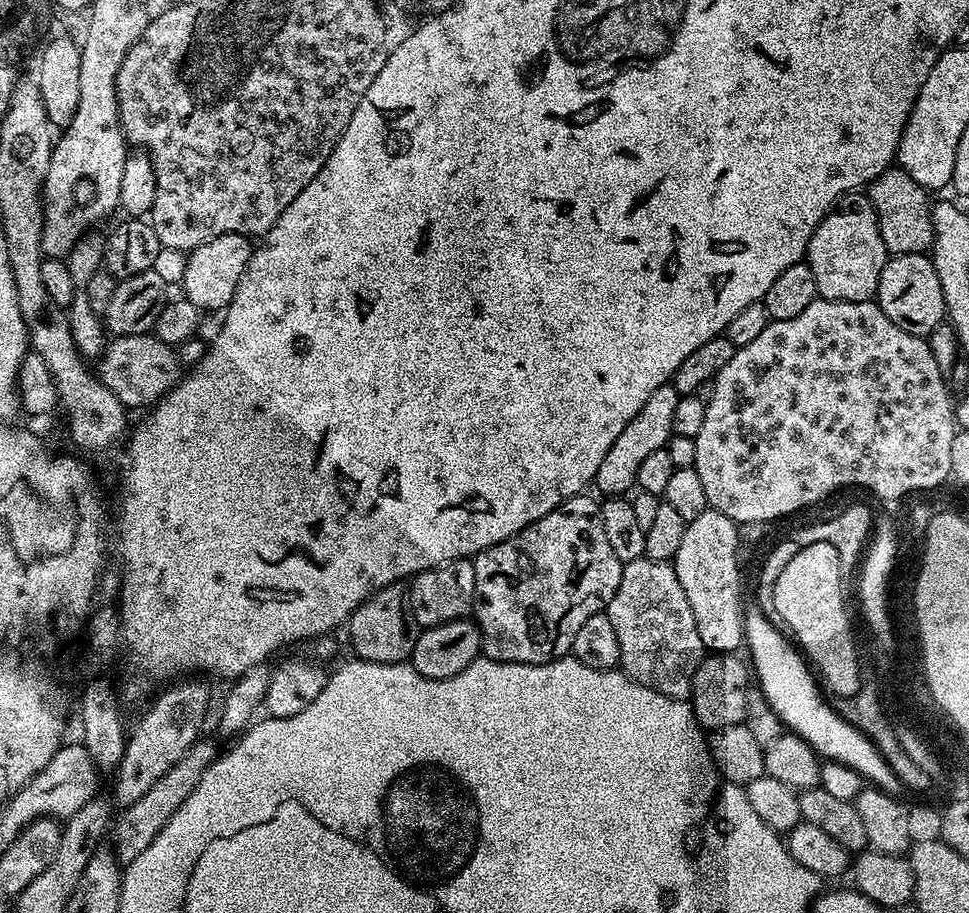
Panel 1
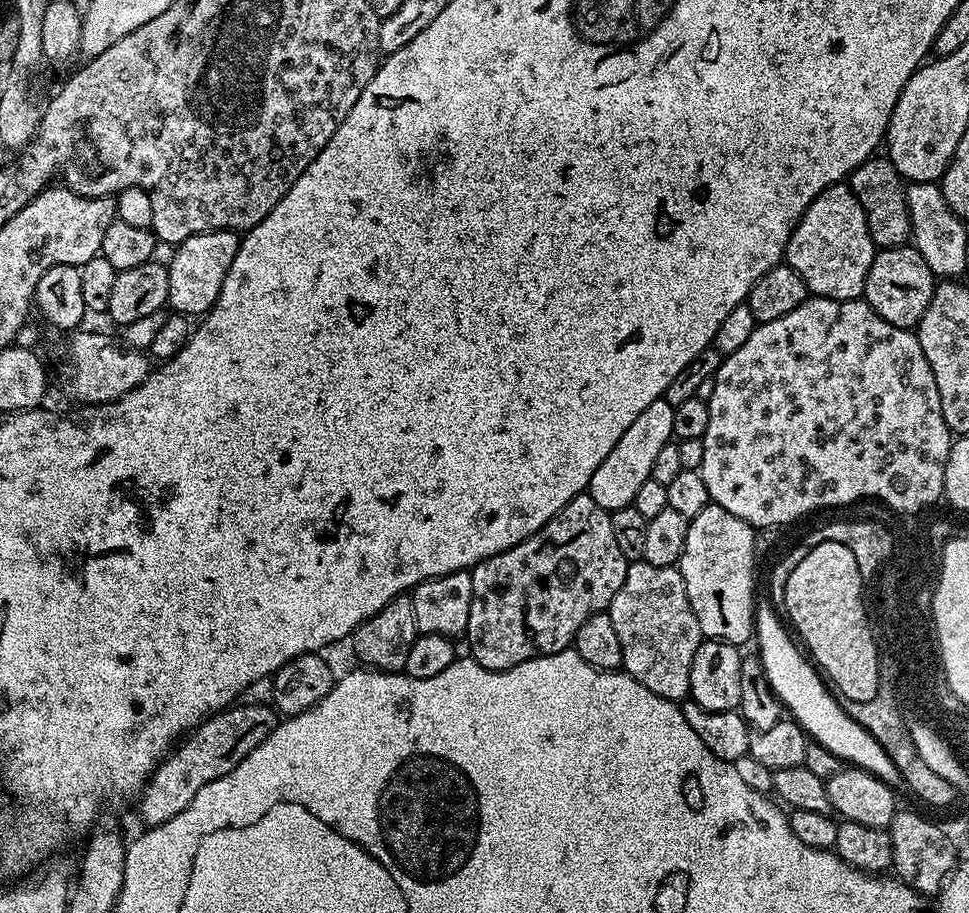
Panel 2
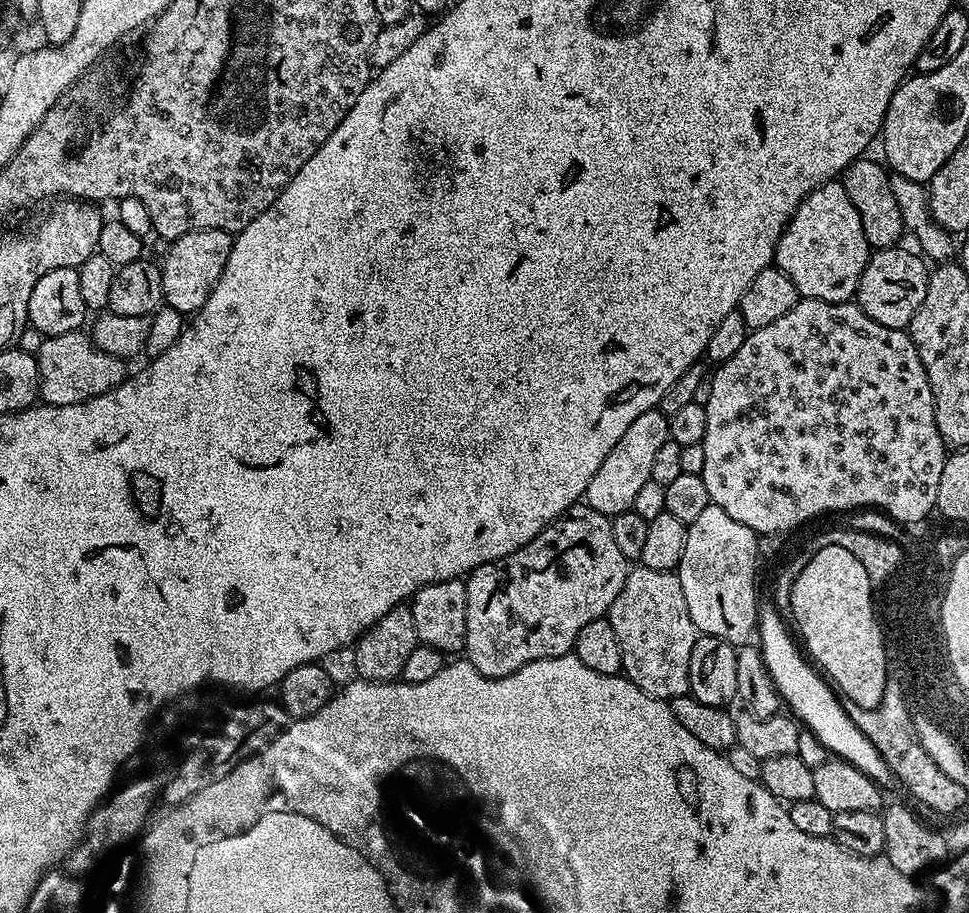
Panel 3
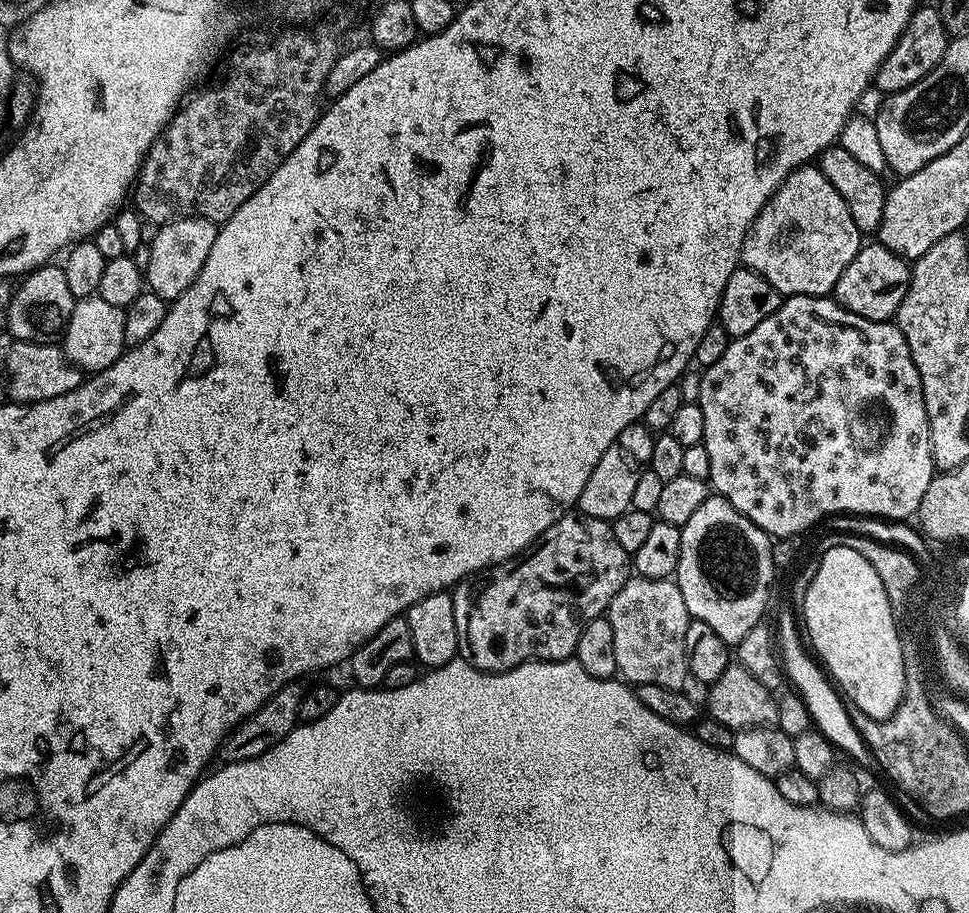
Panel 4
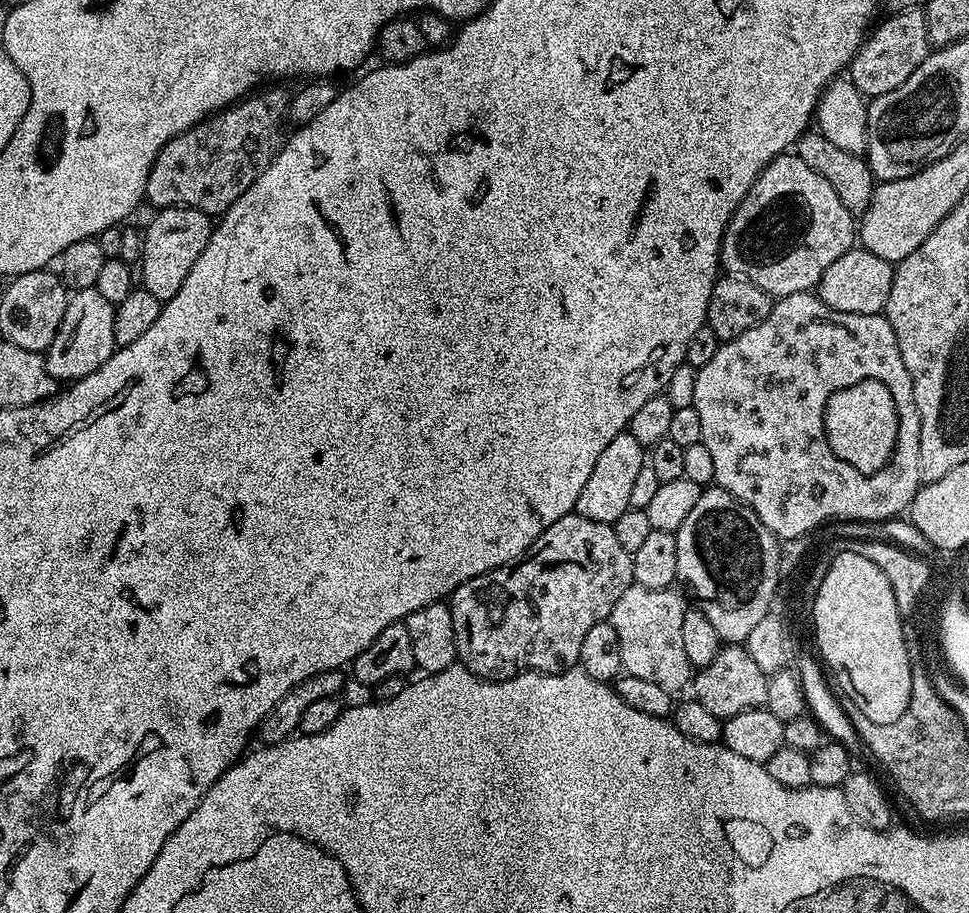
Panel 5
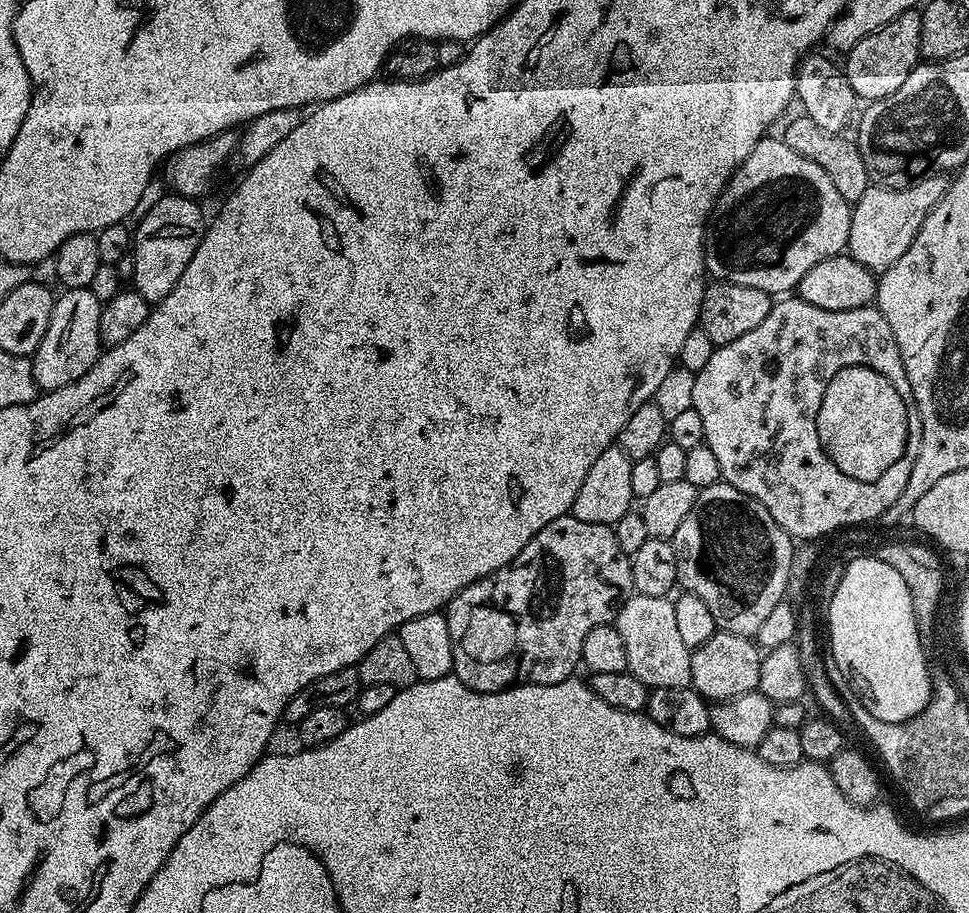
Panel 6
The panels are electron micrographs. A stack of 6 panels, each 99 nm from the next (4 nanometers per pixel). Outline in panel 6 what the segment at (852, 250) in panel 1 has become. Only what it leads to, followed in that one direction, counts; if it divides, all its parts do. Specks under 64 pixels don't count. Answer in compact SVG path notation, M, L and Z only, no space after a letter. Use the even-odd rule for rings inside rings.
M765 138L756 143L746 162L738 166L716 199L706 229L704 266L713 281L725 280L731 284L754 286L754 290L769 294L788 294L791 288L792 291L799 289L806 270L818 266L818 262L826 262L826 258L841 255L847 249L852 204L838 194L834 182L830 182L826 170L822 170L818 162L802 158L802 154L790 150L783 139L772 139Z

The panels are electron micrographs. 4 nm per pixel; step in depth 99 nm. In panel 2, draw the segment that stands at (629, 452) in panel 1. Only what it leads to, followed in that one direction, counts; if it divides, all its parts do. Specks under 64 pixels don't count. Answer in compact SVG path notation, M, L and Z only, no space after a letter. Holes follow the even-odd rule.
M663 398L650 402L650 406L646 406L646 410L638 414L638 418L634 418L634 422L626 429L626 434L618 438L618 446L614 446L614 450L606 454L602 466L594 470L594 478L590 478L586 494L610 514L617 512L619 508L629 507L635 501L642 482L652 478L654 461L662 446L673 439L673 430L674 406Z

